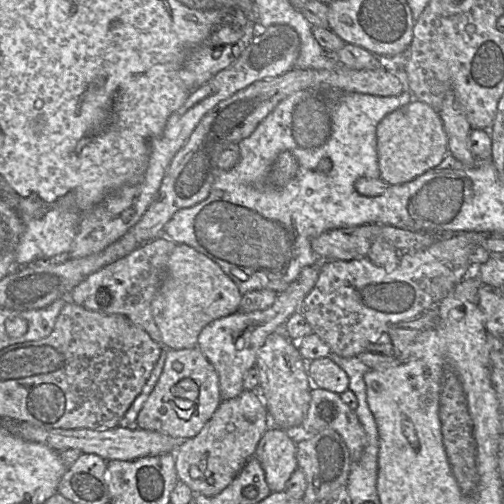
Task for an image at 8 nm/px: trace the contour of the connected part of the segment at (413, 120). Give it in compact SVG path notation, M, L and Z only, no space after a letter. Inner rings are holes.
M417 100L384 117L376 137L380 179L390 186L410 182L438 166L448 154L448 138L439 111Z

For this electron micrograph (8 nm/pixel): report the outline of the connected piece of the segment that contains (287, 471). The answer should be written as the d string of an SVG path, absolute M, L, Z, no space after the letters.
M271 426L262 436L254 456L260 462L271 492L282 492L298 468L297 443L288 431Z

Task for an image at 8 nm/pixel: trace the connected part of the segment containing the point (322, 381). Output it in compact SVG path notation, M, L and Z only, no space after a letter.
M328 357L308 362L307 372L318 388L332 391L339 395L349 389L347 373Z

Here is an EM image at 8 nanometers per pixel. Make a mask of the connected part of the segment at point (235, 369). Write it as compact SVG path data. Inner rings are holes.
M315 265L305 267L274 303L265 310L254 312L235 312L207 324L198 337L198 347L214 366L220 383L222 401L237 397L244 391L243 379L247 371L256 365L257 354L267 337L283 328L287 319L299 311L305 296L316 283L319 268Z

